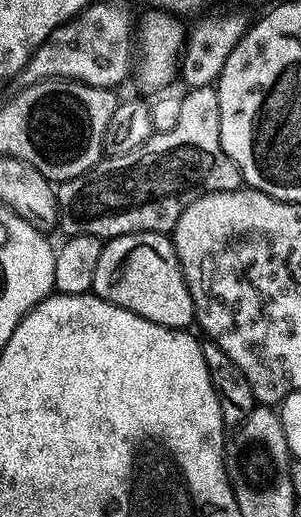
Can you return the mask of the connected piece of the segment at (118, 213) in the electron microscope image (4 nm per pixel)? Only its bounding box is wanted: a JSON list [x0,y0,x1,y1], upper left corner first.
[56,86,242,241]

